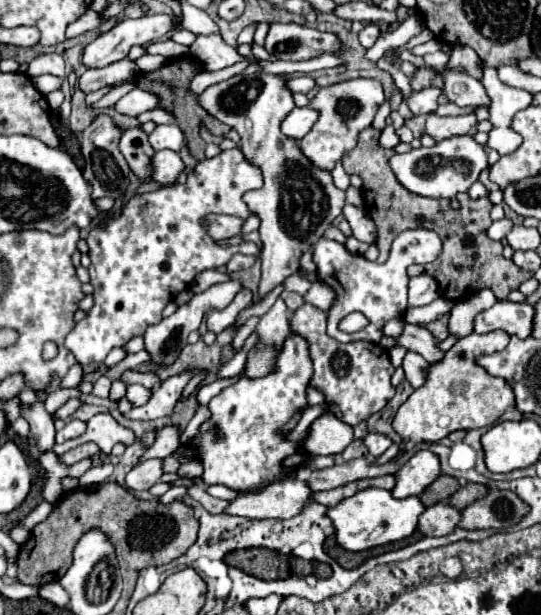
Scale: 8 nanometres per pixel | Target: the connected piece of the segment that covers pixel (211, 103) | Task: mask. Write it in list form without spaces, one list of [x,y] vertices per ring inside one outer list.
[[[256,71],[252,75],[236,75],[224,83],[218,83],[216,87],[208,87],[204,95],[200,95],[200,105],[220,119],[222,123],[230,125],[236,129],[242,137],[242,151],[246,159],[252,159],[262,169],[264,175],[264,185],[256,191],[250,191],[244,201],[248,203],[250,211],[262,219],[260,225],[260,239],[262,239],[262,281],[258,285],[258,297],[264,299],[276,285],[280,285],[288,275],[292,275],[298,269],[300,255],[304,251],[310,251],[310,247],[322,237],[322,233],[332,225],[332,221],[342,213],[342,207],[346,203],[344,191],[336,189],[332,183],[332,175],[328,171],[316,171],[304,155],[300,155],[300,147],[296,145],[294,139],[284,139],[280,131],[280,119],[288,115],[294,109],[294,99],[292,91],[286,87],[286,75],[270,75],[264,71]]]

